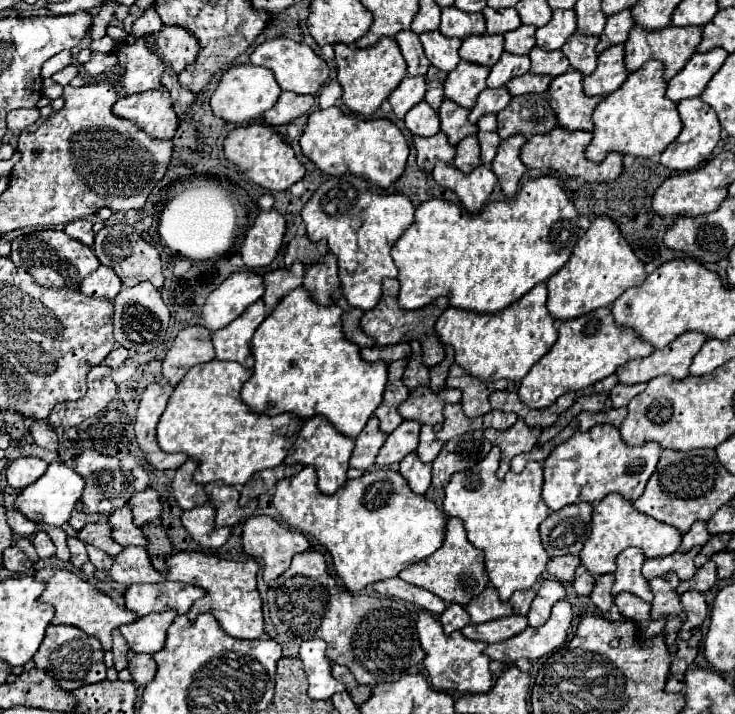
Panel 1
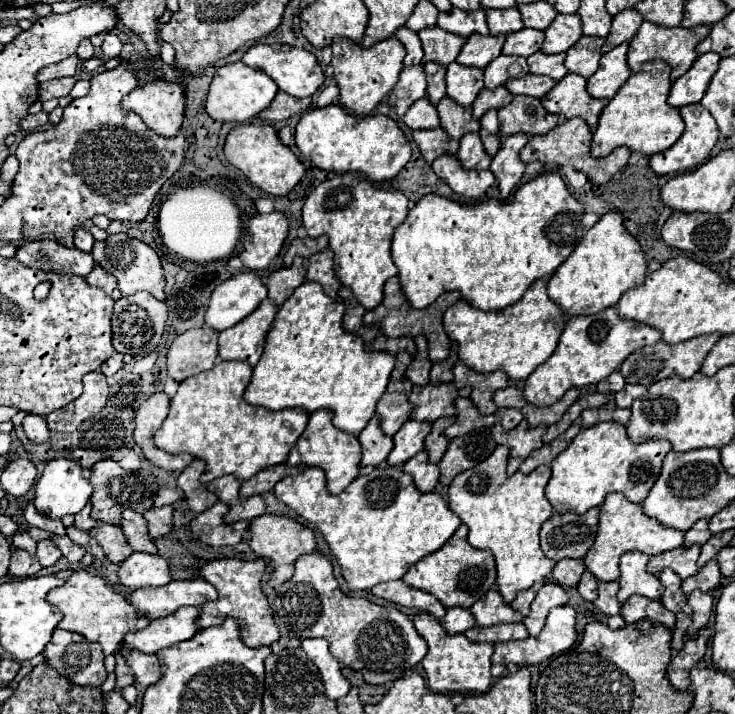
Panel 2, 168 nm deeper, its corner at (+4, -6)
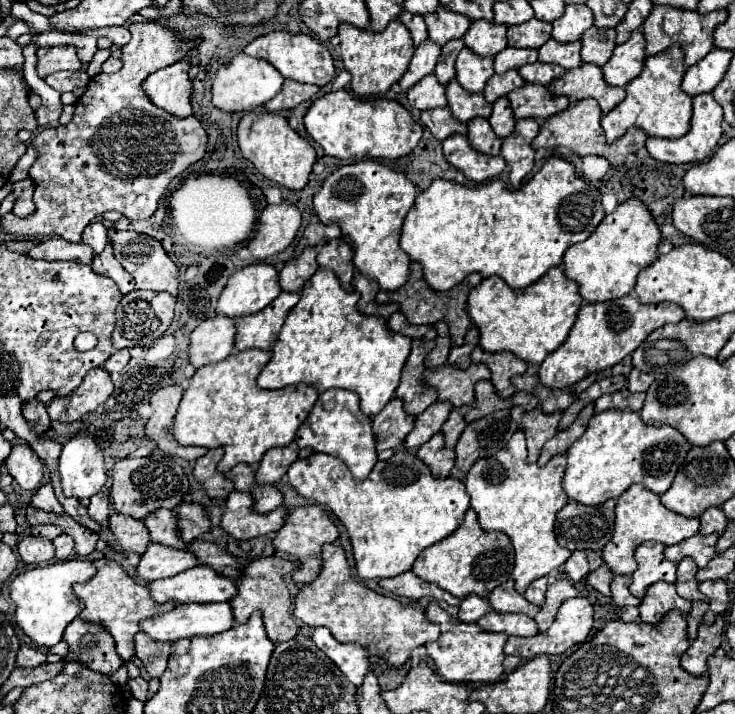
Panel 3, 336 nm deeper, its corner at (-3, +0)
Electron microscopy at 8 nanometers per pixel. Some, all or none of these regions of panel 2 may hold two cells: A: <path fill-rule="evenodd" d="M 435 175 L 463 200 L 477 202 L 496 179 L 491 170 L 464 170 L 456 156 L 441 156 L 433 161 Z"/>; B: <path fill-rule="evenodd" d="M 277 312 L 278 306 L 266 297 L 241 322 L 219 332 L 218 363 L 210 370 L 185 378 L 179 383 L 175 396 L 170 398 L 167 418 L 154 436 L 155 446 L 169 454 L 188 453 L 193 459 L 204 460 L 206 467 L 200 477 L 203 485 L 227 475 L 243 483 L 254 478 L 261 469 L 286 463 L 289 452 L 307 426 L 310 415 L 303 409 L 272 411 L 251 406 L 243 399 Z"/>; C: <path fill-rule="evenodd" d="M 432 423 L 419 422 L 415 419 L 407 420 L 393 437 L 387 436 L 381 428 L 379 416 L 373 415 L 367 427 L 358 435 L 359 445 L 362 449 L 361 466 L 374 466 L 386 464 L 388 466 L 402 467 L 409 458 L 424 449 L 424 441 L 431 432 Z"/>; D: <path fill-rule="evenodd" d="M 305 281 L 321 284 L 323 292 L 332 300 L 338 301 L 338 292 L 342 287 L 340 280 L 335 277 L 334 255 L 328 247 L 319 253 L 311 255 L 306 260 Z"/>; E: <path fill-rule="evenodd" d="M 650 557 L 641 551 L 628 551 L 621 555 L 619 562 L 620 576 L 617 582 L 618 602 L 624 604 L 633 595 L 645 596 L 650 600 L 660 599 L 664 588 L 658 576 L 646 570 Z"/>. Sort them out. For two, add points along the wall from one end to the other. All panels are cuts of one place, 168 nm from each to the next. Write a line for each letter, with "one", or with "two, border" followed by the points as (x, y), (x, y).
A: one
B: two, border (218, 361), (240, 360), (252, 367)
C: two, border (393, 437), (393, 445), (383, 460), (384, 463)
D: one
E: one

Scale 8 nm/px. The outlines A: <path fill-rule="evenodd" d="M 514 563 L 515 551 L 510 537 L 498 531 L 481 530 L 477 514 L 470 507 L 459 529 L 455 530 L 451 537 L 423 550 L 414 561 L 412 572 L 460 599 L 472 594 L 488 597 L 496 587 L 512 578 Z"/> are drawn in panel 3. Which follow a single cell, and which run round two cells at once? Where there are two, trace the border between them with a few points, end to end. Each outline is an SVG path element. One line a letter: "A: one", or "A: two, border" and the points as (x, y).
A: one

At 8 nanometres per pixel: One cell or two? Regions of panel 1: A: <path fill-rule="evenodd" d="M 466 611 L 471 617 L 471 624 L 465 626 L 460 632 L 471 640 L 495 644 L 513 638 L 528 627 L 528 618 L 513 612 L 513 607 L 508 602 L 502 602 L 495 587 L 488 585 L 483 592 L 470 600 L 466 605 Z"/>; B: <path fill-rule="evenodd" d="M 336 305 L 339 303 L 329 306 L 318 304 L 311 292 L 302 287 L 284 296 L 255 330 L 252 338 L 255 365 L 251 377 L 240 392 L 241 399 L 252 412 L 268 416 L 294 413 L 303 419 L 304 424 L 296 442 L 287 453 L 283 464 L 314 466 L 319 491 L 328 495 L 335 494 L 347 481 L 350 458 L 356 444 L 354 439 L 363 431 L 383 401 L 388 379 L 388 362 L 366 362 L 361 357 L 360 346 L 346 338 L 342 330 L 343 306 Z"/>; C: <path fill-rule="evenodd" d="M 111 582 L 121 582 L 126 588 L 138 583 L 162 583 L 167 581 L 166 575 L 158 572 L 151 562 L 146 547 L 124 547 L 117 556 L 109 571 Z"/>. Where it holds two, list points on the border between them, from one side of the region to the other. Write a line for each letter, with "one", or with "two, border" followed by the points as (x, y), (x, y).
A: two, border (513, 613), (481, 623), (471, 623)
B: two, border (304, 421), (308, 417), (321, 414), (341, 433), (354, 438)
C: one

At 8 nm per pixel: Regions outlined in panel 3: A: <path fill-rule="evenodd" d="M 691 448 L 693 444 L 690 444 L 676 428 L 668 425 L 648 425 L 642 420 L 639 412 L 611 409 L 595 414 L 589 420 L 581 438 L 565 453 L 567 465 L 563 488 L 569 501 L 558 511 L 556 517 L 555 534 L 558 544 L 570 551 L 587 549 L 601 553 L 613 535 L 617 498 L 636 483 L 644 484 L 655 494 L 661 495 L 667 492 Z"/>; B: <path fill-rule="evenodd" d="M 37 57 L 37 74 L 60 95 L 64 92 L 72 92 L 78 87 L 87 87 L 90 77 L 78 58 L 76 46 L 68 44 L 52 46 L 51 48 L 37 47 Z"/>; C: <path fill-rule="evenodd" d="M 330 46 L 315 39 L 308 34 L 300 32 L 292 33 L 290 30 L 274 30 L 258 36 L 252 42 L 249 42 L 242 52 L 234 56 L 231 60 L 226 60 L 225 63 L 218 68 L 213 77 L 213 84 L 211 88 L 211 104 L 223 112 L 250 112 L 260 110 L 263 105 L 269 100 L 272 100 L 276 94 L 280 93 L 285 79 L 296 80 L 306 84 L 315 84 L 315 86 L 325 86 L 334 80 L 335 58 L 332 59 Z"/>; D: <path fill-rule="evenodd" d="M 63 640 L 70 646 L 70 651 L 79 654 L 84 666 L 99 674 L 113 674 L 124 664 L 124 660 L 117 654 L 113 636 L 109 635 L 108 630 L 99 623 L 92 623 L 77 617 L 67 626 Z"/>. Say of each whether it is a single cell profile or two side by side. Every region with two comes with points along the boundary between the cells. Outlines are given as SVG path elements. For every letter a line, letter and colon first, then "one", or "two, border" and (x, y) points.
A: two, border (569, 499), (586, 504), (602, 503), (611, 498), (616, 499)
B: two, border (83, 68), (55, 71), (44, 79)
C: two, border (243, 50), (245, 53), (264, 59), (285, 78)
D: one

